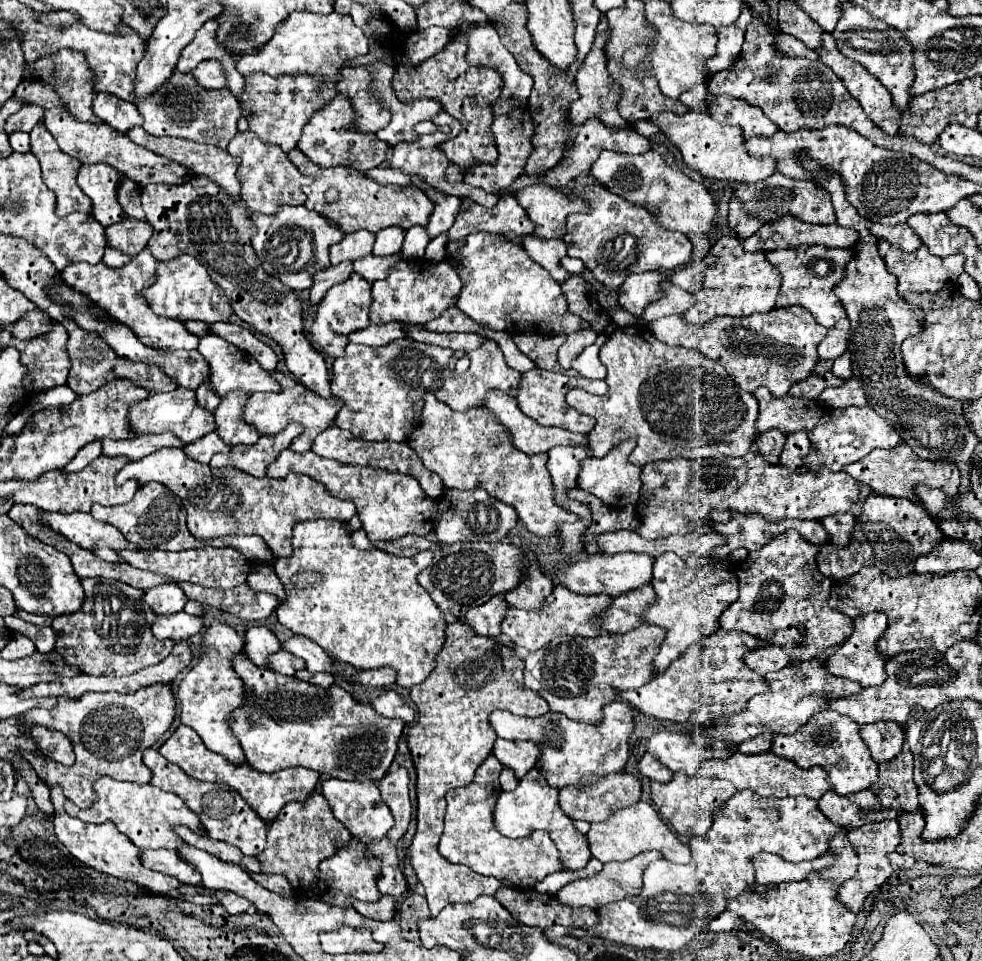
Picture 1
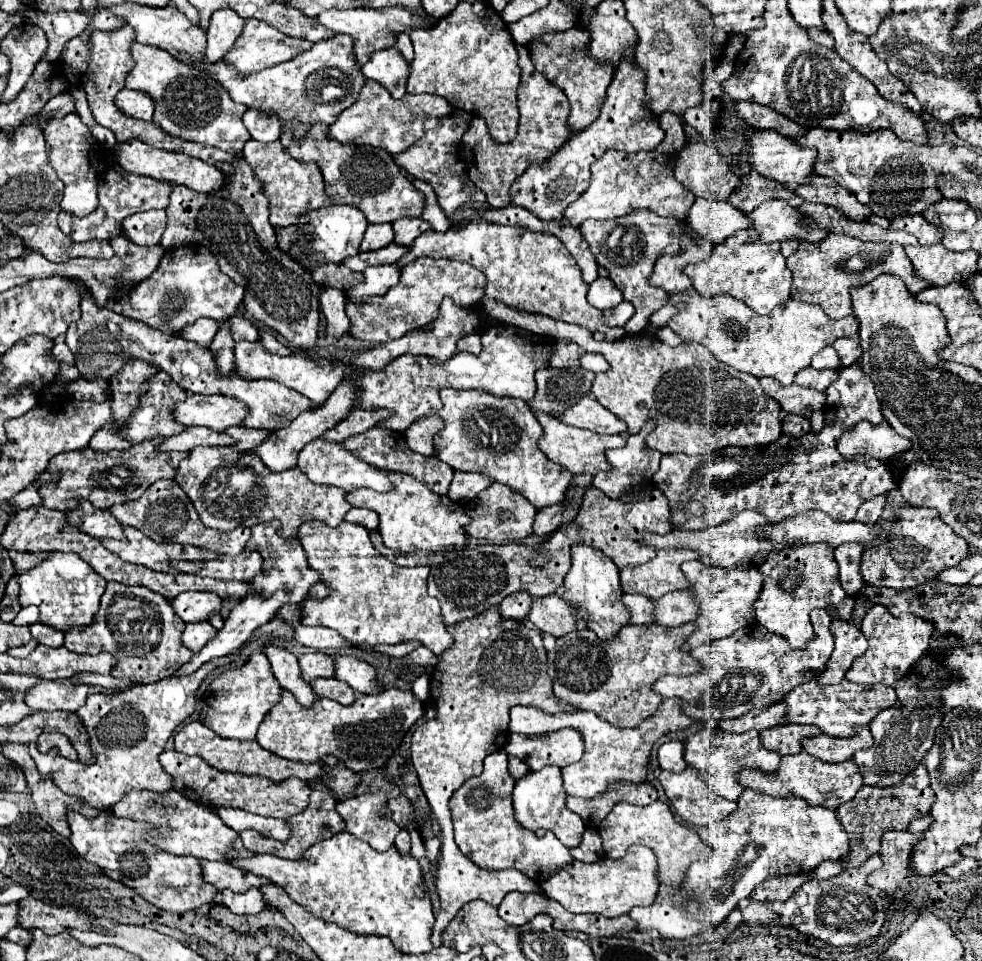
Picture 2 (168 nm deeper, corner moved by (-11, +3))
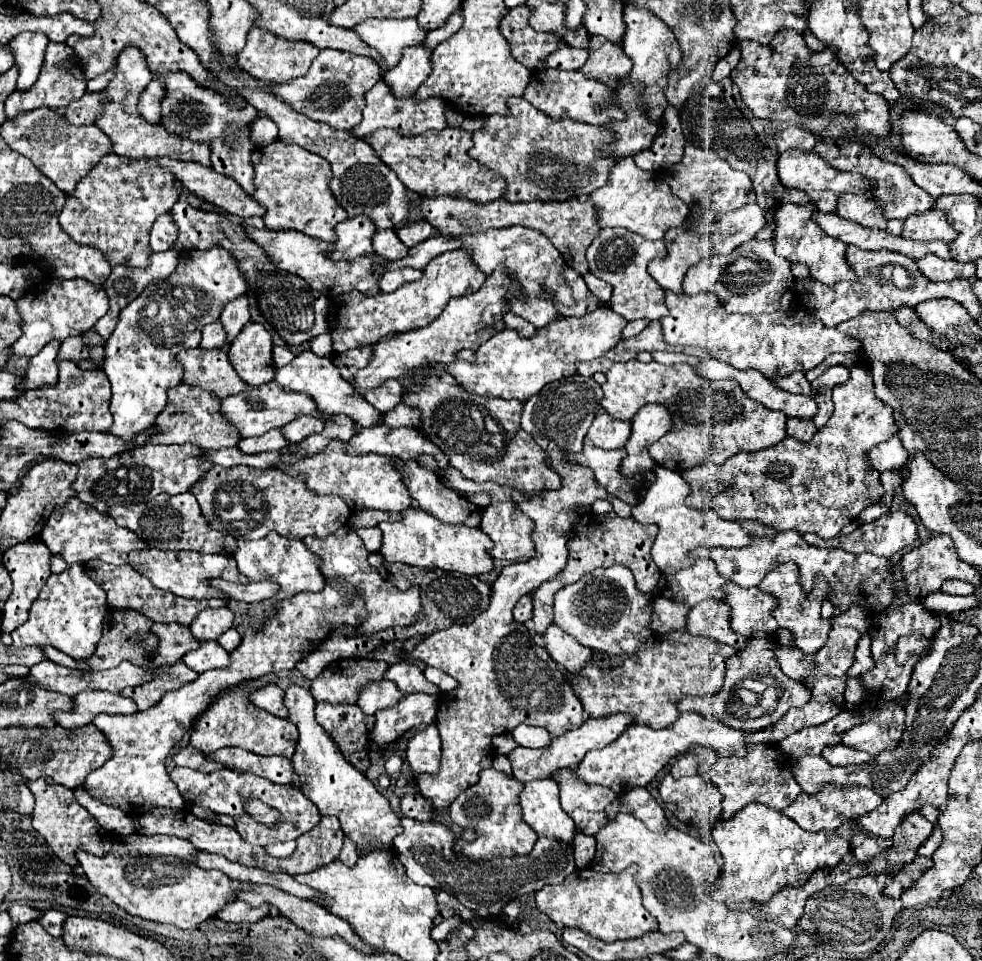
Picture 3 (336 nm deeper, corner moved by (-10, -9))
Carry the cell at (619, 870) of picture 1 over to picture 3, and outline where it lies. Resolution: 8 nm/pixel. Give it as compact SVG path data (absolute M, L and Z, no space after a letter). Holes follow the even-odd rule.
M637 865L619 873L595 873L577 869L559 885L545 885L537 891L535 903L559 927L577 927L603 941L641 937L657 929L657 919L643 907L641 889L635 879Z

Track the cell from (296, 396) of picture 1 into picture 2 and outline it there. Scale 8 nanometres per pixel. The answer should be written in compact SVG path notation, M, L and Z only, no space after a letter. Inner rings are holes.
M356 407L348 415L348 419L340 421L334 429L326 431L322 437L326 441L344 441L346 437L352 437L352 435L364 433L364 431L368 431L372 427L378 427L382 417L390 417L390 413L386 413L382 409L378 409L378 411L364 411L362 407Z

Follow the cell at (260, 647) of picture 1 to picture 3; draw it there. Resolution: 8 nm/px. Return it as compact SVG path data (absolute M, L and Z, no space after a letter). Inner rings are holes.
M289 685L285 689L285 707L289 709L289 719L299 729L299 741L293 755L293 767L299 775L301 791L311 799L321 815L335 815L341 823L341 829L357 843L361 851L375 839L377 847L389 847L393 837L401 831L399 817L389 807L389 801L375 789L361 771L357 771L337 749L329 733L315 721L315 699L309 689L299 685Z

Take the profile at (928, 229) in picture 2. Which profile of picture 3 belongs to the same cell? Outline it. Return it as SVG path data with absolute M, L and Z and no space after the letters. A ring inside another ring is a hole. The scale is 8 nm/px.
M929 209L929 213L917 213L903 223L901 237L913 241L953 241L957 233L953 233L951 225L945 221L945 213Z

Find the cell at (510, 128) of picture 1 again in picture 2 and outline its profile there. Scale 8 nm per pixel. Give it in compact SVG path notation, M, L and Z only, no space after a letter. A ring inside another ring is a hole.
M518 45L518 53L520 53L518 65L522 69L522 79L518 85L518 107L520 107L518 135L508 144L498 144L491 140L484 119L474 117L470 129L462 139L468 177L478 189L486 193L486 201L494 209L506 207L510 203L510 185L530 165L538 165L538 161L548 161L570 137L570 129L566 129L566 117L570 115L570 103L566 101L566 95L562 93L562 89L554 89L554 85L550 85L550 81L546 81L546 77L542 77L542 73L534 69L534 63L530 61L526 47Z

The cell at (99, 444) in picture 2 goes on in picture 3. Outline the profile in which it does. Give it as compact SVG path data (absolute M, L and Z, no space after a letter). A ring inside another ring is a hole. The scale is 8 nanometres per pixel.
M221 247L207 251L183 251L177 269L165 279L145 287L145 291L119 313L119 323L105 345L105 375L111 381L113 425L107 433L131 443L153 425L153 417L165 407L167 389L181 383L183 369L177 363L177 349L197 347L201 329L219 319L221 309L241 297L247 285Z

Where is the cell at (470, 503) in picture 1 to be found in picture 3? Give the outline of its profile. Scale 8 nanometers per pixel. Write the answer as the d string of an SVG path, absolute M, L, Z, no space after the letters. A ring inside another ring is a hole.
M501 501L485 507L479 527L493 541L493 549L489 549L491 557L507 561L533 557L533 541L529 537L533 521L521 513L513 501Z

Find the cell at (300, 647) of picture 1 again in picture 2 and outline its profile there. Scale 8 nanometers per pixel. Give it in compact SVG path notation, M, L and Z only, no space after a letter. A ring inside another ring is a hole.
M332 655L336 663L336 679L348 683L358 693L374 693L378 689L376 669L350 655Z

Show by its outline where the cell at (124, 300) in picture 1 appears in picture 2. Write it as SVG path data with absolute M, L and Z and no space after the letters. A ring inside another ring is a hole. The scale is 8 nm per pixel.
M196 319L196 323L194 325L188 325L180 333L180 337L188 339L188 341L194 341L198 345L210 345L210 341L214 339L218 327L220 327L218 321L212 321L212 319Z

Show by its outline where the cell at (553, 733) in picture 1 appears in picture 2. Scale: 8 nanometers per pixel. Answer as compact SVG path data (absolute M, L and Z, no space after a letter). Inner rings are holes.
M666 699L650 719L646 719L644 723L640 723L634 729L614 727L608 721L604 721L602 717L598 717L596 713L590 713L590 711L550 715L550 713L538 711L534 707L512 707L510 709L510 731L512 733L544 735L548 731L558 731L558 729L564 729L564 727L574 727L582 733L582 737L586 741L586 753L582 755L582 759L576 765L568 765L568 767L562 769L566 793L568 795L578 795L578 797L602 795L612 781L622 781L624 779L624 781L632 781L632 783L642 783L646 779L648 759L650 759L650 751L652 751L654 743L670 731L672 733L682 731L682 729L688 729L692 725L702 725L702 727L708 727L712 731L718 729L718 721L710 721L706 725L704 721L696 721L696 719L688 717L682 711L682 701L678 701L678 699Z

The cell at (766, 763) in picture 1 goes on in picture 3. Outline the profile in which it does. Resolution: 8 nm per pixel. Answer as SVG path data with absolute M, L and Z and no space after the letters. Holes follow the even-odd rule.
M825 783L815 795L811 793L799 793L797 801L793 801L793 805L785 807L781 813L785 813L789 819L793 819L801 829L805 831L821 831L821 829L831 829L835 831L841 823L849 821L849 819L857 819L859 815L865 815L869 811L873 811L875 807L881 805L881 797L877 793L873 793L873 789L861 787L861 785L833 785L833 783Z

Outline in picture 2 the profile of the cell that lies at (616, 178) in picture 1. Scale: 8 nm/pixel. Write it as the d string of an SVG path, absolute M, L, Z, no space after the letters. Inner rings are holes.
M766 201L760 207L756 207L752 213L748 213L750 223L760 233L762 241L774 243L774 241L822 241L822 237L828 237L828 229L814 229L802 223L802 213L798 213L796 207L790 207L786 201Z

